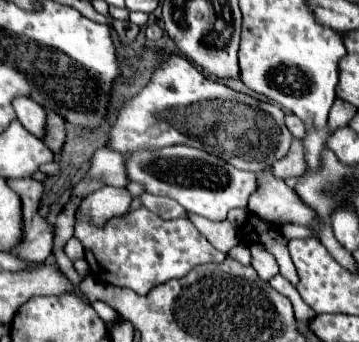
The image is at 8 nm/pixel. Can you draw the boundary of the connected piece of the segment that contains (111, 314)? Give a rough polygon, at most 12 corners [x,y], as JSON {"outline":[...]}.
{"outline":[[94,301],[96,309],[104,321],[114,321],[116,311],[104,301]]}

